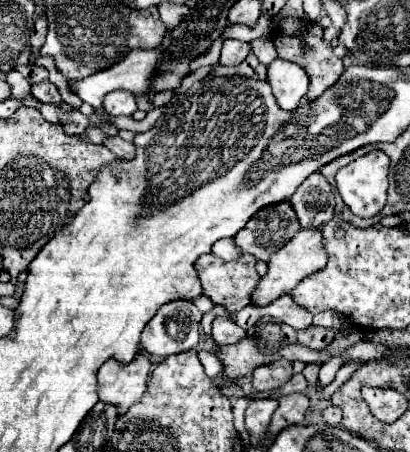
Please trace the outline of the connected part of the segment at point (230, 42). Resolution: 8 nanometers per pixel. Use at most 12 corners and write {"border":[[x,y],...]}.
{"border":[[227,39],[219,63],[239,65],[249,55],[249,43]]}

